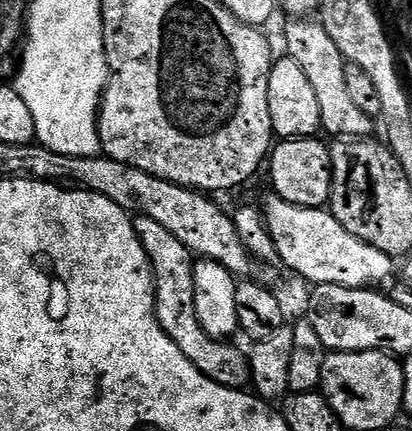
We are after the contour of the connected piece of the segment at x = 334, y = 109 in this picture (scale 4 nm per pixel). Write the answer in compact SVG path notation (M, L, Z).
M292 18L284 28L283 51L298 67L306 73L306 78L312 85L318 106L322 113L321 129L332 138L368 138L373 135L373 117L362 114L357 104L351 100L348 87L346 86L346 66L348 61L344 59L342 51L338 50L337 43L327 34L321 21L316 18Z

